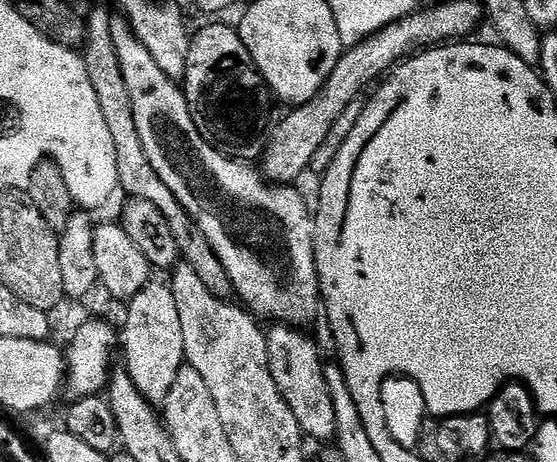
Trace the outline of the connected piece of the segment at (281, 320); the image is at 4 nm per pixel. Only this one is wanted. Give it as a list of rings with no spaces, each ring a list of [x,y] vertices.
[[[113,18],[112,40],[125,77],[126,89],[132,99],[132,116],[137,123],[138,137],[148,162],[156,170],[156,176],[166,181],[181,208],[201,227],[202,233],[218,253],[224,268],[230,273],[235,294],[240,294],[239,302],[261,320],[273,319],[271,322],[276,325],[308,329],[322,315],[322,288],[316,268],[316,220],[313,208],[308,208],[309,200],[295,186],[277,185],[269,181],[257,168],[257,172],[252,168],[255,166],[233,159],[215,143],[211,143],[200,132],[192,116],[192,106],[188,104],[183,86],[154,59],[150,49],[146,49],[146,45],[132,31],[127,18]]]

